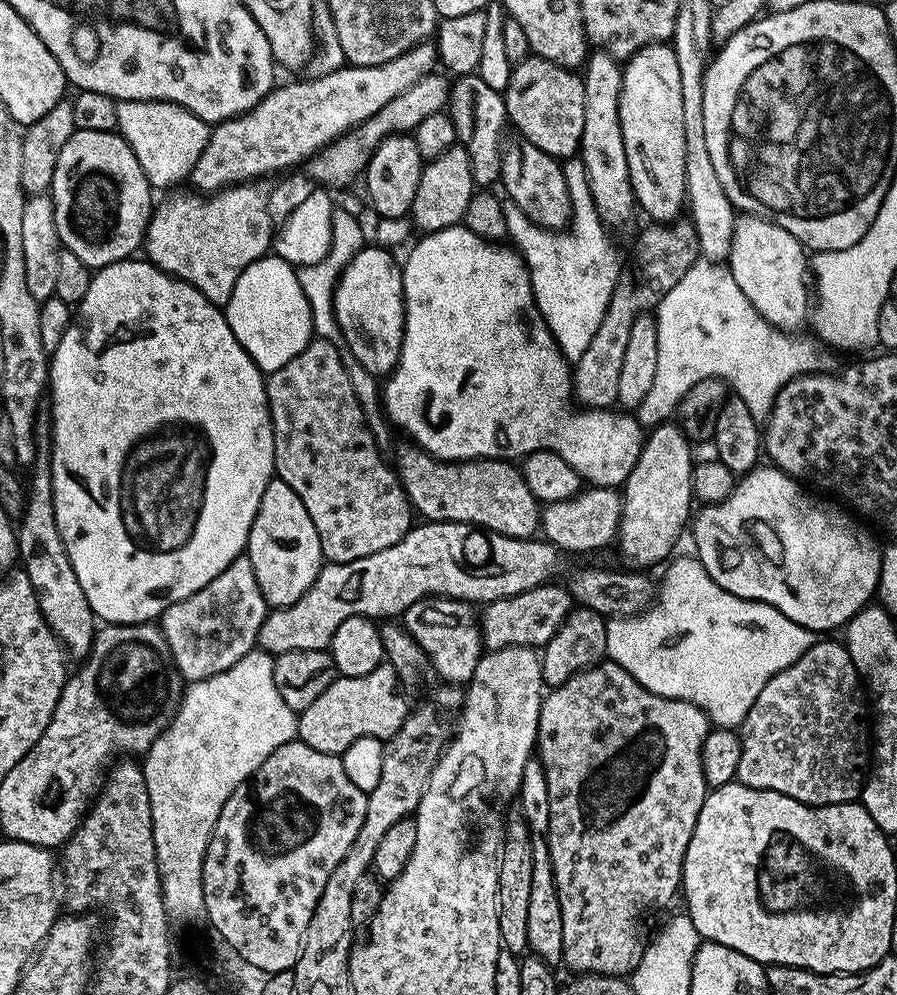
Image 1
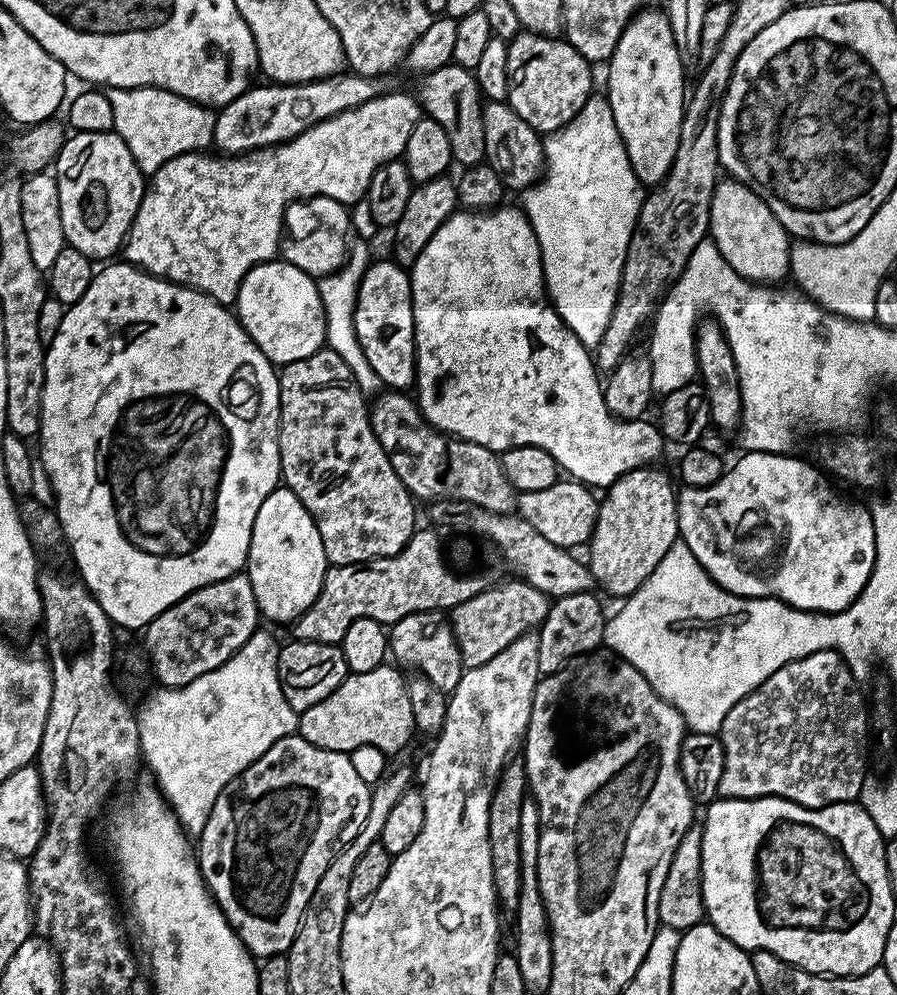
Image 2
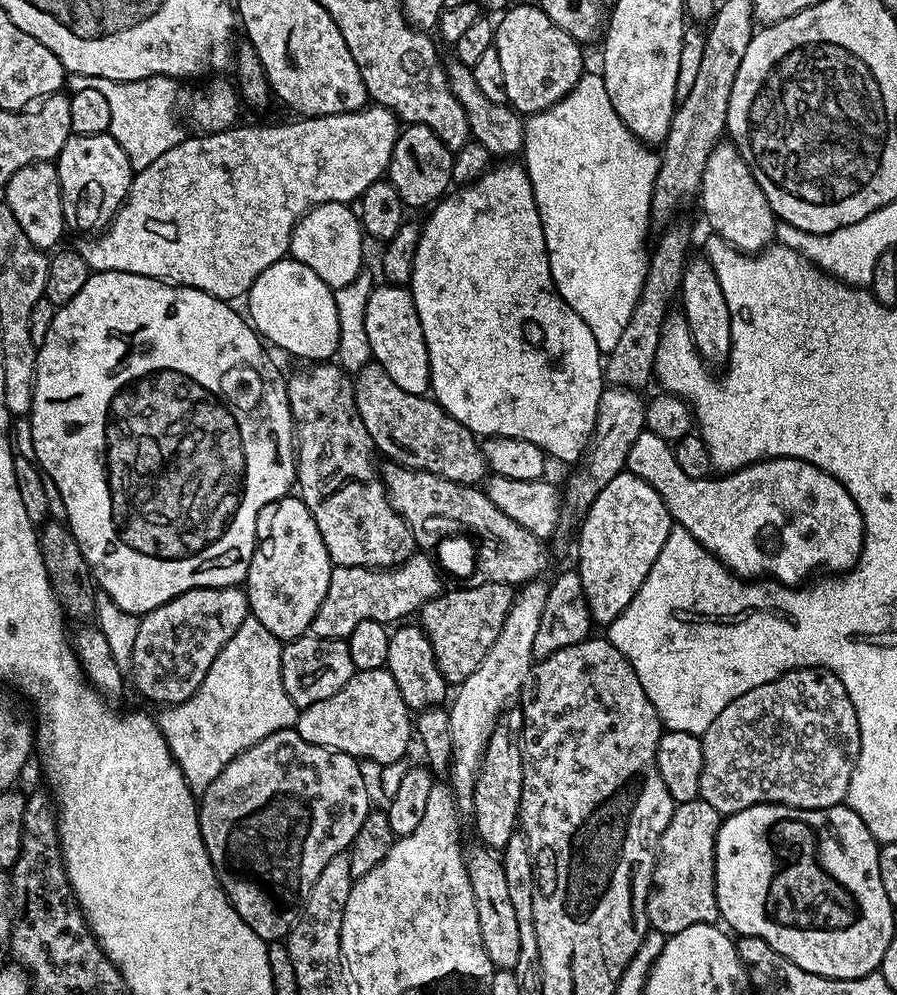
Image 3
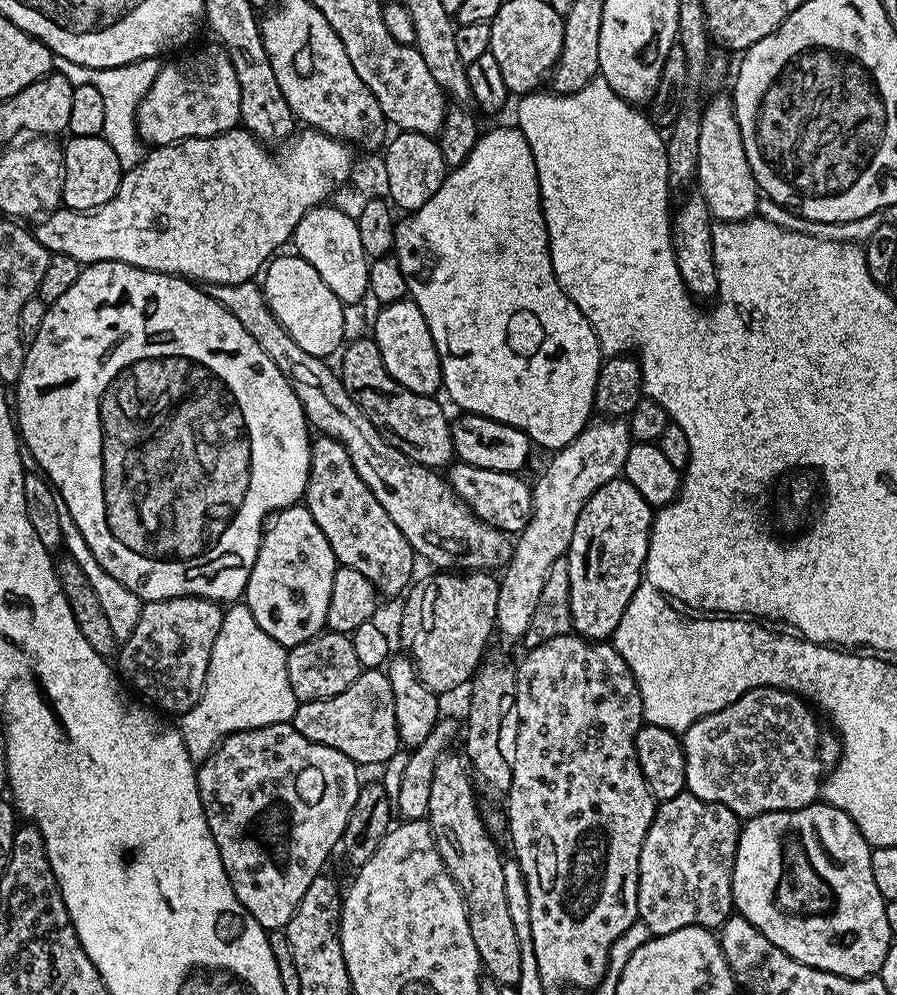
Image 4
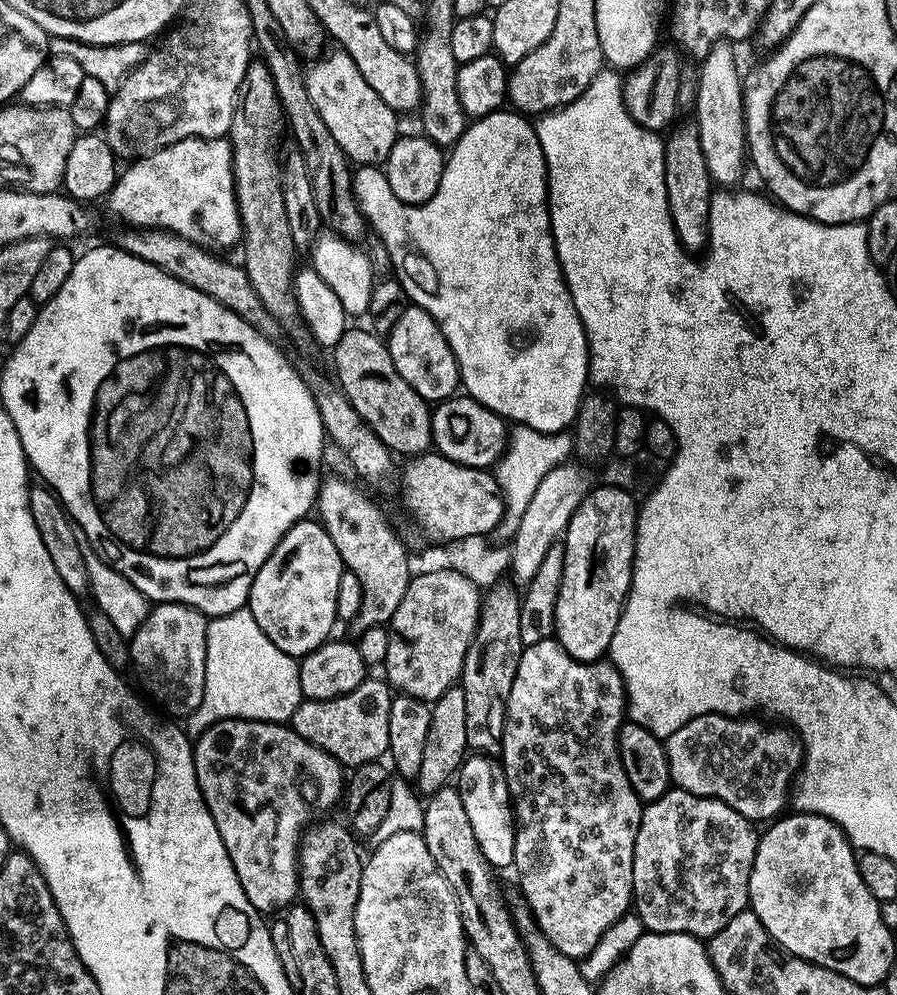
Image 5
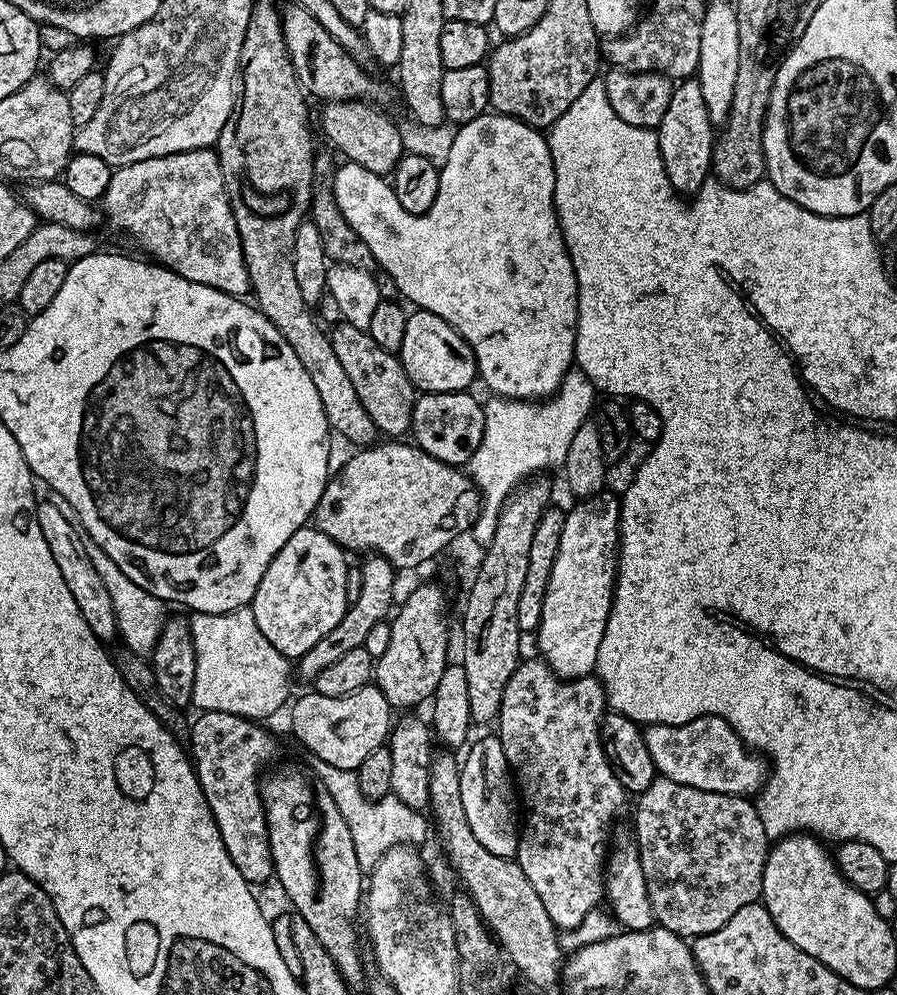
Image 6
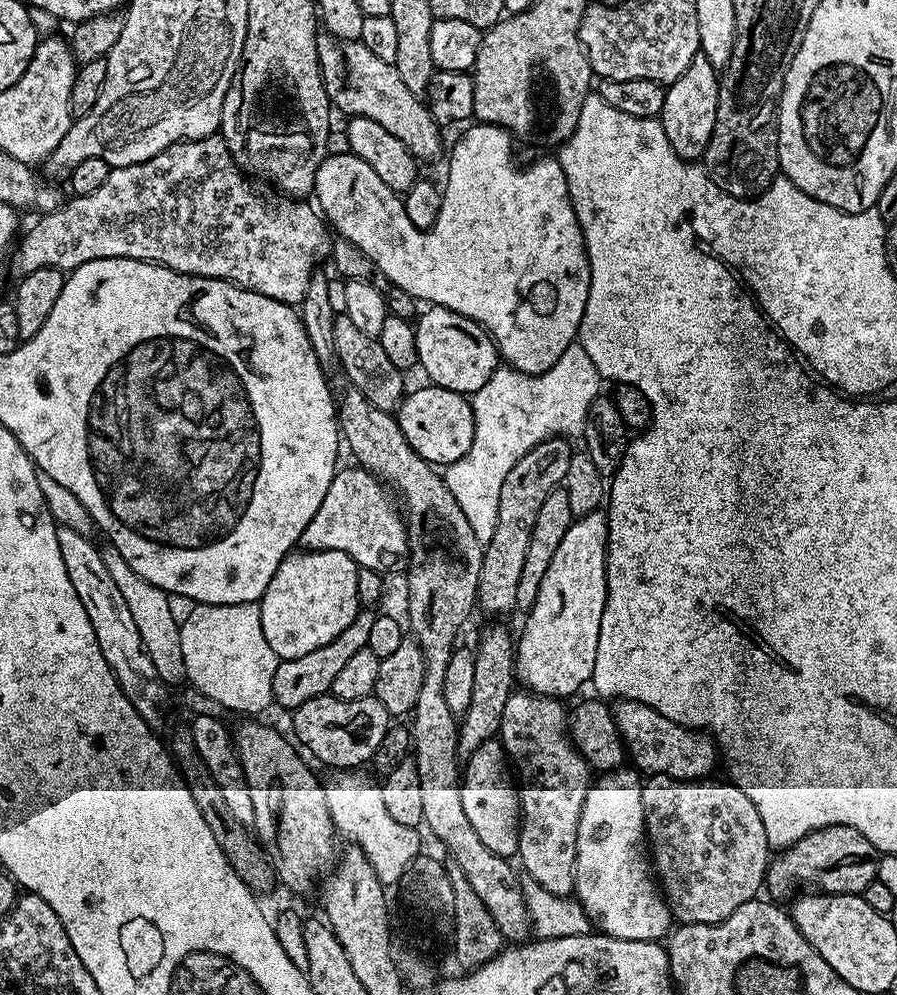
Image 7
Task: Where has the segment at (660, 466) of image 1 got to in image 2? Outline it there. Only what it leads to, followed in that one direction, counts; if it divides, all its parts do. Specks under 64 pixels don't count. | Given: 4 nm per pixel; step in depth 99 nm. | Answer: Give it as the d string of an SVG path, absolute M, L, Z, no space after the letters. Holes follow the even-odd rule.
M660 466L635 468L618 478L603 493L592 538L586 545L586 563L593 581L612 596L633 596L654 574L654 566L662 562L666 550L678 539L677 489Z

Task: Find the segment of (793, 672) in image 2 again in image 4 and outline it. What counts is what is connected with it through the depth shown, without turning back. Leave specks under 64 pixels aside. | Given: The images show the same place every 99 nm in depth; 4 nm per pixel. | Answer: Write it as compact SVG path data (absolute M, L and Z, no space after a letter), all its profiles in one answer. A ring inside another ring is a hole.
M755 688L742 694L738 702L703 716L682 733L687 791L706 802L726 806L741 818L767 812L793 812L817 803L822 796L826 768L824 772L824 760L820 757L820 724L815 715L809 701L795 692L785 692L782 688Z

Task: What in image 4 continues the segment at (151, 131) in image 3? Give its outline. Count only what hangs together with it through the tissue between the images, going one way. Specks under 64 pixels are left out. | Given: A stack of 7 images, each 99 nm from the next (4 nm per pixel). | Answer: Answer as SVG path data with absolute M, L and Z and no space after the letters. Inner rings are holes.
M61 56L55 57L55 71L65 76L72 85L98 86L106 109L106 119L102 121L102 135L106 142L110 142L110 150L114 150L121 169L127 170L138 166L145 158L146 145L136 132L136 107L140 105L140 99L148 93L150 86L154 86L154 78L158 78L161 67L161 61L155 56L117 68L87 68Z

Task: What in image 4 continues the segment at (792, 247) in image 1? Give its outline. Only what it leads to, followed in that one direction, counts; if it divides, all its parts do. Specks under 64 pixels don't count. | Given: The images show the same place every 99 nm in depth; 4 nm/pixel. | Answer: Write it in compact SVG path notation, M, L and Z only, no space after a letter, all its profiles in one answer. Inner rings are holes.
M731 95L716 96L703 105L698 130L696 180L699 195L704 197L717 221L750 220L757 215L756 203L762 200L762 193L756 187L756 175L750 170L746 146L742 146L742 130L736 121L736 106Z

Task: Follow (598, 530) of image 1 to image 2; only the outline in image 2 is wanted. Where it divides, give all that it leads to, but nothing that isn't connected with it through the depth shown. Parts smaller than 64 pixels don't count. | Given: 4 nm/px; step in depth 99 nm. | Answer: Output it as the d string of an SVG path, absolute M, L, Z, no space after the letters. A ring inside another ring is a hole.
M560 478L554 486L546 486L546 490L530 490L519 493L516 497L515 511L542 538L554 542L554 546L562 546L569 550L576 550L576 547L587 545L592 538L592 531L598 518L598 496L593 489L579 480L571 478Z

